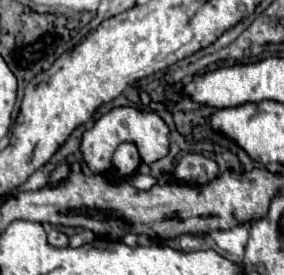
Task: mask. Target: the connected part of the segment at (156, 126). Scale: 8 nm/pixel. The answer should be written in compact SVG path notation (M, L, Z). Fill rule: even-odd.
M133 106L127 108L115 108L109 114L105 114L103 118L99 118L91 130L87 130L83 134L83 142L81 142L81 152L85 156L85 162L89 164L89 168L93 172L107 172L111 166L111 156L115 152L115 148L121 142L133 142L139 148L141 160L145 164L153 164L155 160L159 160L161 156L167 154L169 150L169 128L167 124L153 112L141 112Z

